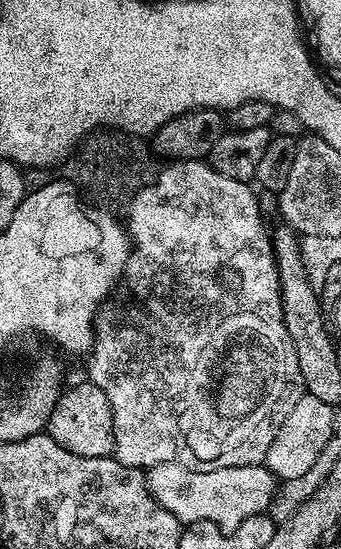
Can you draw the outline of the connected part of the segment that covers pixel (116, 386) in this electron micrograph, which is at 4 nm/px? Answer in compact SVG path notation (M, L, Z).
M205 160L200 161L170 161L167 169L157 174L148 187L144 187L135 197L128 202L130 209L130 221L128 220L128 241L132 248L129 250L126 260L126 271L124 274L124 285L130 292L130 302L127 305L118 305L115 309L107 308L99 312L94 318L94 348L89 350L88 362L90 361L90 373L88 379L108 398L108 407L112 407L112 419L114 420L114 451L113 456L120 463L124 463L133 469L143 469L148 471L154 465L160 463L180 463L180 467L188 467L196 471L216 471L220 467L244 467L245 465L261 465L265 462L268 447L272 447L272 439L276 439L276 431L280 431L280 423L288 419L288 411L300 403L304 396L304 386L300 373L300 359L296 357L296 347L292 343L292 335L288 335L288 327L284 325L284 315L282 314L282 291L280 279L278 278L278 267L274 262L274 243L271 230L266 230L266 225L262 222L262 209L258 206L258 197L249 188L247 182L228 179L228 175L220 175Z

